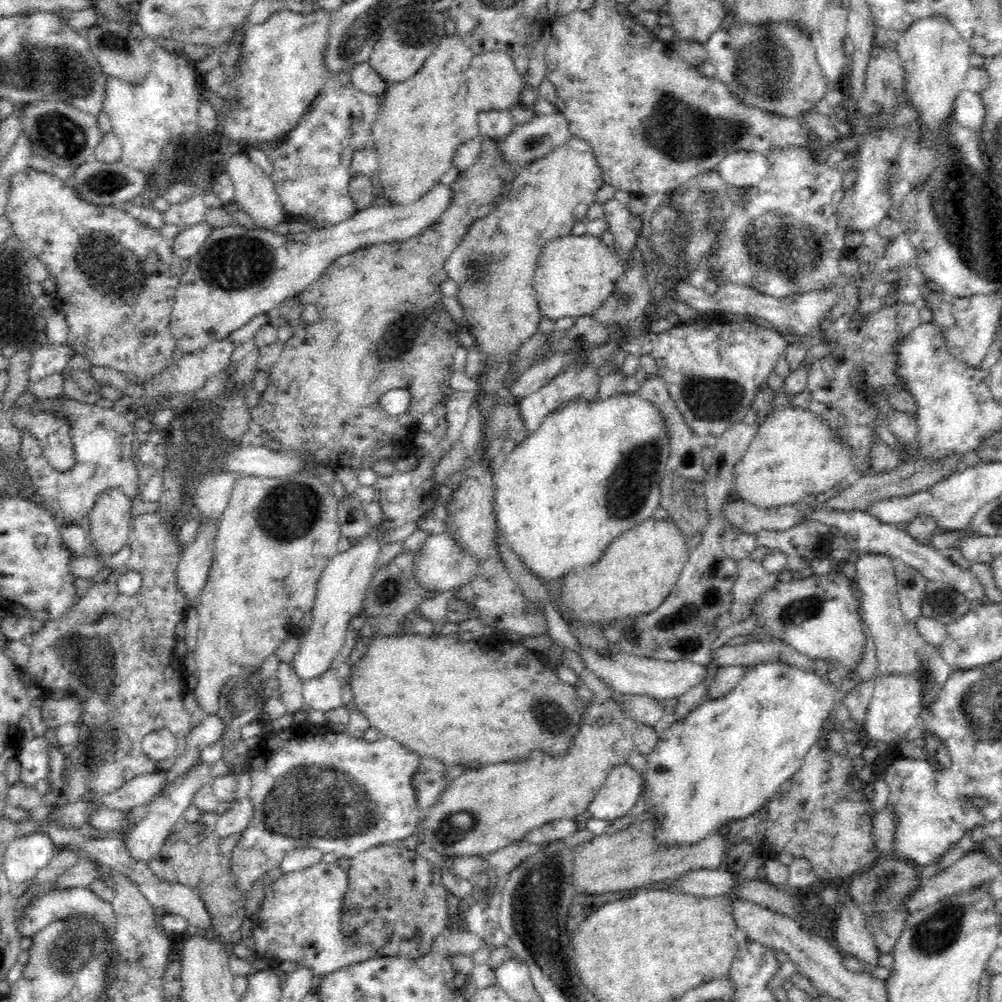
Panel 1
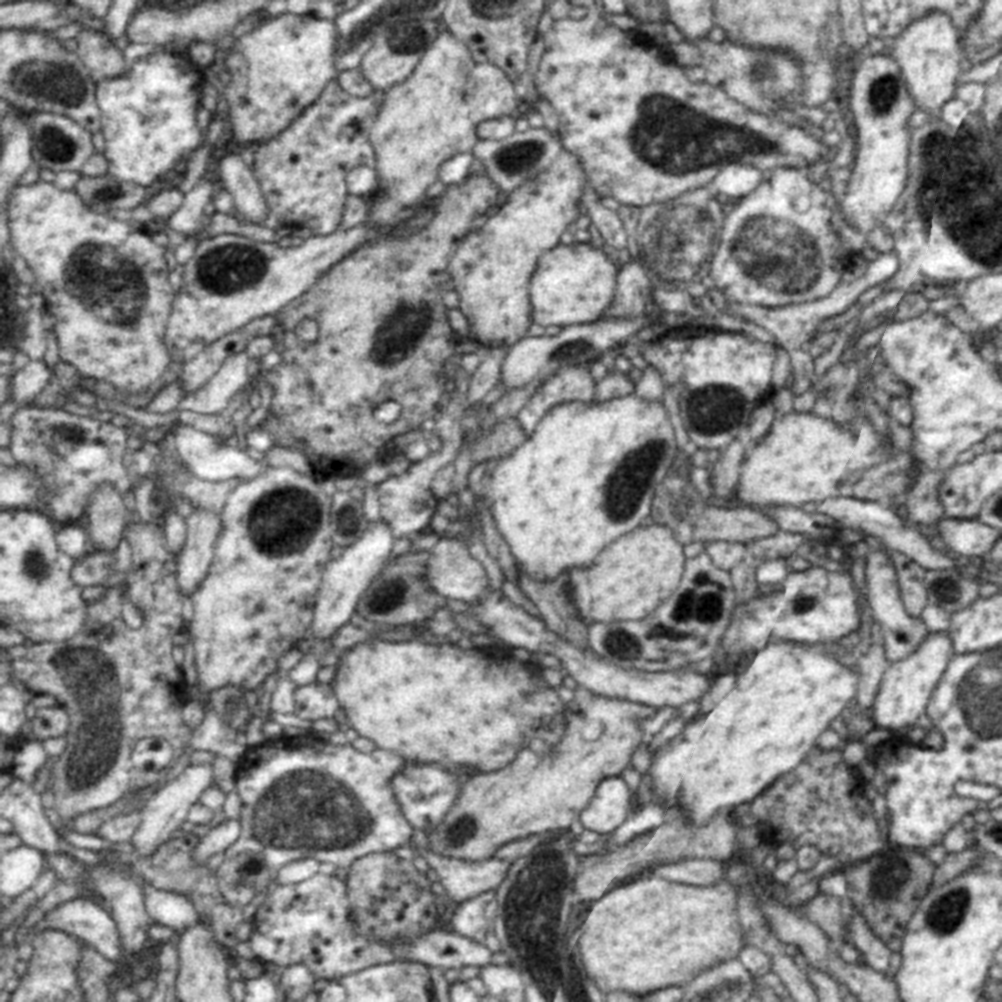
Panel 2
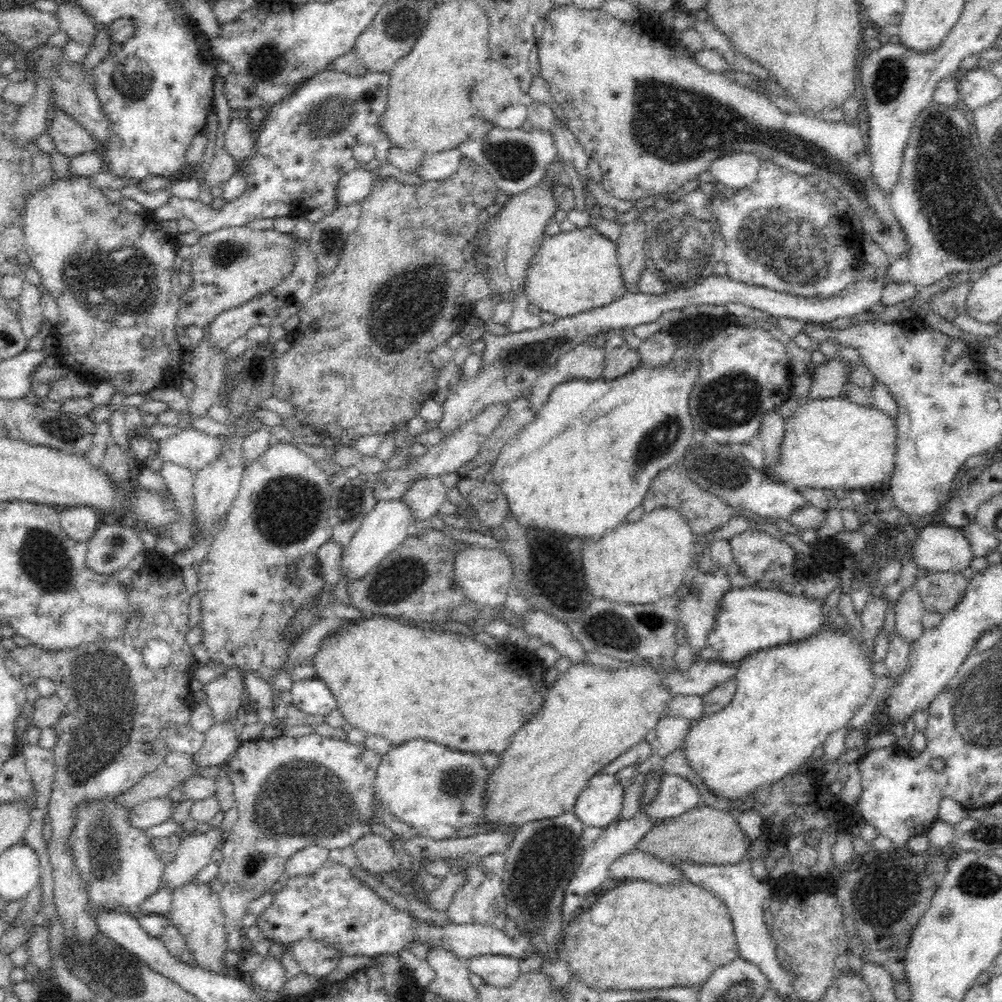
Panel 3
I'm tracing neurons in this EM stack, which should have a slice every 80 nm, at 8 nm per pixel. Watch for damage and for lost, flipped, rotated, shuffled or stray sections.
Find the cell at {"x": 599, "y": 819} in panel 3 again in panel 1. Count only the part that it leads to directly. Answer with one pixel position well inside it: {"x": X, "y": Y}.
{"x": 619, "y": 793}

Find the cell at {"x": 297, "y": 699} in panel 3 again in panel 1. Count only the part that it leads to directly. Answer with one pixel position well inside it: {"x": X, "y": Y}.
{"x": 323, "y": 694}

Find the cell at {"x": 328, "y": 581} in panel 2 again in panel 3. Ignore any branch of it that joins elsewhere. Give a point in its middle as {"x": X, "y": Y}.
{"x": 386, "y": 527}

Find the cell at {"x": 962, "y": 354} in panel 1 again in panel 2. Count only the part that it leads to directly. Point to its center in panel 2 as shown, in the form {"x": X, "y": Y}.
{"x": 987, "y": 299}

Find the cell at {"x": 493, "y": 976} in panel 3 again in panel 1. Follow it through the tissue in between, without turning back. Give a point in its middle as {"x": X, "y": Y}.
{"x": 513, "y": 976}

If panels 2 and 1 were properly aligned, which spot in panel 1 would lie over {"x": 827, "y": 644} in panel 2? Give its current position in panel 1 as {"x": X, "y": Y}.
{"x": 822, "y": 654}

